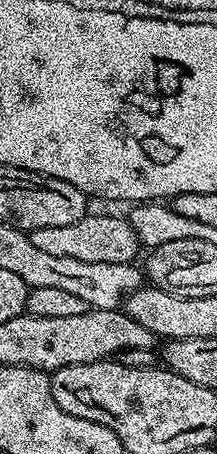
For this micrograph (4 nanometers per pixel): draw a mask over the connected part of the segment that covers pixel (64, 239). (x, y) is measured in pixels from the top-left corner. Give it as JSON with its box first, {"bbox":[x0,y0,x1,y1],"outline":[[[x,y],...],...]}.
{"bbox":[29,212,140,264],"outline":[[[88,212],[80,220],[72,224],[60,224],[60,228],[36,228],[29,231],[32,245],[40,248],[40,252],[45,252],[48,256],[68,256],[68,260],[88,260],[88,264],[124,264],[133,263],[134,257],[140,251],[140,243],[136,232],[130,227],[129,221],[125,217],[117,218],[114,214],[94,214]]]}

